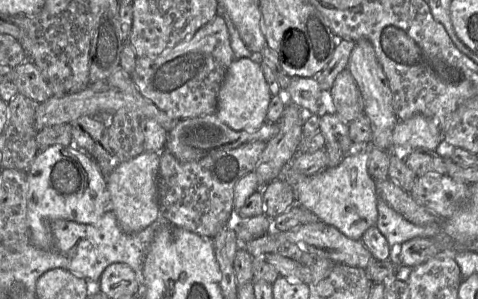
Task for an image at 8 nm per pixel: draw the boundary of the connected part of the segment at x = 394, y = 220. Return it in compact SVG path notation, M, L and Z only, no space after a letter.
M381 199L378 200L377 209L376 226L391 247L414 238L434 237L441 230L441 224L417 226L409 222Z

